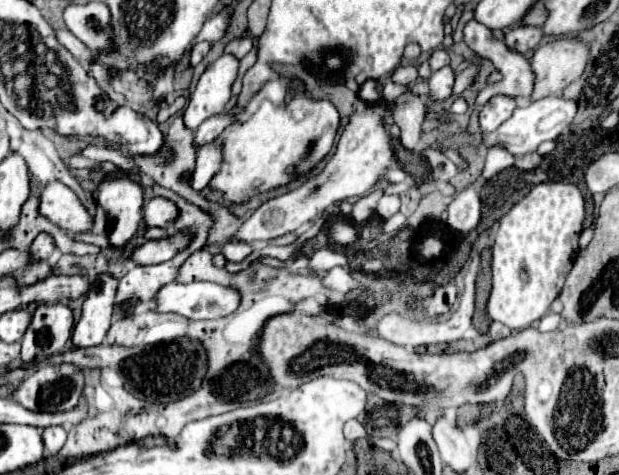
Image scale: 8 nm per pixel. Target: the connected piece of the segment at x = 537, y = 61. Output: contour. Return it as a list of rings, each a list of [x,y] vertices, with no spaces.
[[[579,37],[555,39],[537,47],[531,67],[537,75],[533,99],[543,99],[561,93],[569,83],[581,77],[589,61],[591,47]]]

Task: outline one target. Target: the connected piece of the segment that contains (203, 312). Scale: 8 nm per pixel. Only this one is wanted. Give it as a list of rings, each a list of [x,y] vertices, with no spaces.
[[[209,281],[187,283],[187,285],[169,283],[169,285],[161,287],[161,291],[155,297],[157,311],[179,313],[187,319],[221,319],[221,317],[231,315],[239,307],[239,303],[241,303],[241,295],[235,287],[223,287],[219,283],[209,283]]]

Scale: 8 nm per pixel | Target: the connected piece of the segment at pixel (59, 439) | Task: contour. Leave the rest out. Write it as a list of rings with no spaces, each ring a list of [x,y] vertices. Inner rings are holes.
[[[47,427],[43,431],[43,443],[45,443],[45,449],[55,455],[59,453],[59,449],[65,445],[65,439],[67,439],[67,433],[63,427]]]

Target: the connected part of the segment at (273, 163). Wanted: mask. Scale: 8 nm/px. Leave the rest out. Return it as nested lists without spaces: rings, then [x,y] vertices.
[[[299,87],[289,103],[281,107],[261,105],[245,123],[229,125],[221,135],[223,167],[211,179],[211,187],[223,191],[233,203],[243,203],[249,197],[287,185],[289,181],[307,175],[333,147],[339,127],[339,113],[327,99],[307,99]]]

